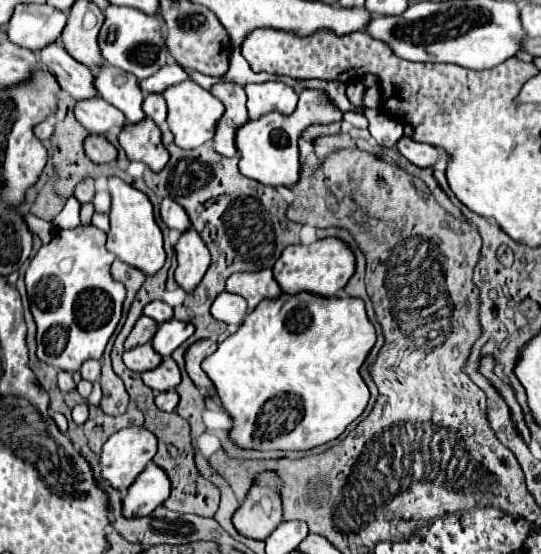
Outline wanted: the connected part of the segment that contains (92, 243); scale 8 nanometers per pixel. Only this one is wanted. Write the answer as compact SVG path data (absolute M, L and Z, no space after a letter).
M93 223L61 229L49 245L37 251L25 273L25 285L37 323L37 357L41 361L73 373L83 361L101 359L125 301L125 285L111 275L113 261L113 253L105 249L105 233Z

